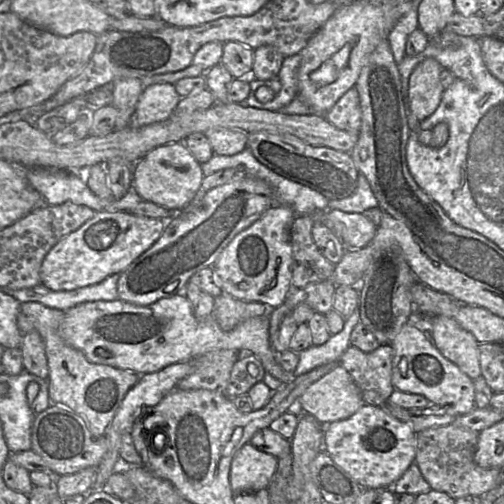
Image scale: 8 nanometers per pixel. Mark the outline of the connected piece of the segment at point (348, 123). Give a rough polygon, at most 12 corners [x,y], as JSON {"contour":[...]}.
{"contour":[[355,87],[325,114],[336,128],[359,135],[361,107]]}

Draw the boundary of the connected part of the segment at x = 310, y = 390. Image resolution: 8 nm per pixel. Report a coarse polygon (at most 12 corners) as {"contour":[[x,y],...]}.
{"contour":[[340,364],[299,397],[300,413],[322,425],[366,405]]}

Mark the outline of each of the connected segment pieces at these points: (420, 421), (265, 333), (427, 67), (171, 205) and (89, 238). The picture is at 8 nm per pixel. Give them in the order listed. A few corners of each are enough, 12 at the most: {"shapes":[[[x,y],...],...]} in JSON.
{"shapes":[[[430,405],[405,409],[382,406],[418,434],[452,424],[458,417],[451,407]],[[182,293],[65,312],[89,362],[157,372],[214,350],[255,355],[286,384],[269,316],[223,331]],[[419,63],[409,78],[408,104],[422,122],[445,91],[442,65]],[[183,142],[133,166],[143,201],[183,210],[204,178]],[[97,212],[46,255],[41,285],[121,274],[170,219]]]}

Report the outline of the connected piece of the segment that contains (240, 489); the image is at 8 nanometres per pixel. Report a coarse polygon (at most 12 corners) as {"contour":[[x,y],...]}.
{"contour":[[246,443],[230,466],[235,494],[268,488],[278,458]]}

